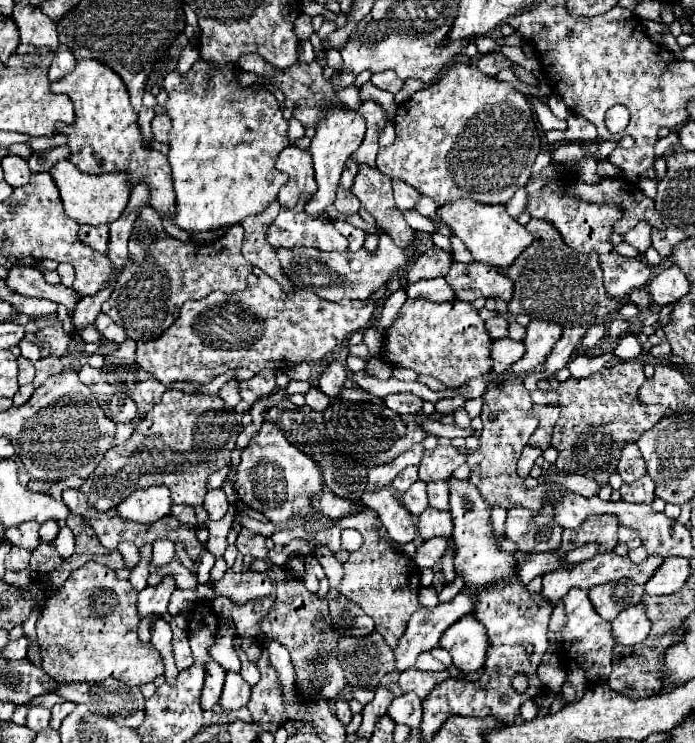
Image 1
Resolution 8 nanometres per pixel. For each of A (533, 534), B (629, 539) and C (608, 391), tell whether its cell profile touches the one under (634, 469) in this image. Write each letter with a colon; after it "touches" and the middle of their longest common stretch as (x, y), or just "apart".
A: apart
B: apart
C: touches (620, 453)

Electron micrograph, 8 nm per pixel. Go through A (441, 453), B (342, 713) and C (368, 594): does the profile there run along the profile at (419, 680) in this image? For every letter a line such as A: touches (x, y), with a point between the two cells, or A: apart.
A: apart
B: apart
C: apart

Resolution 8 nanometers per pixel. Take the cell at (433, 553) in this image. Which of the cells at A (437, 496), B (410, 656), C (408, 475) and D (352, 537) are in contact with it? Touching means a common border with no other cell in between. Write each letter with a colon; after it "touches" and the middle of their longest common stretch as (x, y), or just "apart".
A: apart
B: apart
C: apart
D: apart

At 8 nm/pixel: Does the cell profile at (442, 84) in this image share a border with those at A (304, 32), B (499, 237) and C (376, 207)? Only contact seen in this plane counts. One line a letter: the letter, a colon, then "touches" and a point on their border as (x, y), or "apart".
A: apart
B: touches (473, 200)
C: touches (383, 173)

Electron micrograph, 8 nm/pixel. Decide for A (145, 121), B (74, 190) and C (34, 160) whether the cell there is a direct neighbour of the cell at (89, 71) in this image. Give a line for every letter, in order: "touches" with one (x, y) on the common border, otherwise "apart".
A: touches (138, 127)
B: touches (101, 173)
C: touches (69, 151)

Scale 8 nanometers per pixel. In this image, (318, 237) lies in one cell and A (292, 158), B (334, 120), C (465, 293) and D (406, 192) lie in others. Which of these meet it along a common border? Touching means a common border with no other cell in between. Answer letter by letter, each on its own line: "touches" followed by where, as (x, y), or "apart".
A: touches (297, 203)
B: touches (311, 215)
C: apart
D: apart

